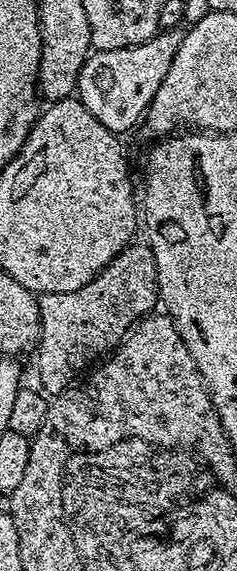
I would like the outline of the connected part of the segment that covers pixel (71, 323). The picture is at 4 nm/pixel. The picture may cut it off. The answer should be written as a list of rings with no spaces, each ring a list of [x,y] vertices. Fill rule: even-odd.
[[[132,242],[81,289],[38,296],[39,356],[35,363],[39,366],[38,386],[48,396],[60,395],[72,386],[92,364],[114,351],[140,319],[156,310],[160,302],[157,265],[150,246],[140,243]]]

